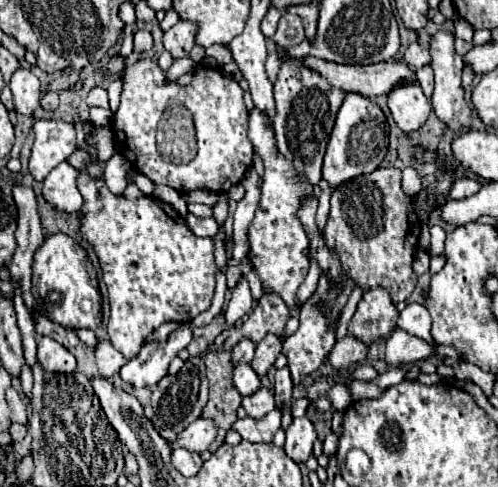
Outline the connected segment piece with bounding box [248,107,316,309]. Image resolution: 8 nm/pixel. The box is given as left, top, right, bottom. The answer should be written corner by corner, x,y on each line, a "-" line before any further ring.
254,107
250,111
250,121
248,121
248,139
260,155
264,163
264,173
262,173
262,199
256,209
256,215
248,227
248,259
252,269
258,273
262,281
262,291
264,293
276,293
282,297
282,301
288,305
288,309
296,309
296,291
306,279
308,273
308,257
306,249
310,245
310,237
306,229
302,227
302,221
298,217
298,209
304,205
306,197
316,197
312,191
312,183
306,181
302,173
296,171
294,163
286,159
280,149
276,147
274,139
274,129
272,129
272,119

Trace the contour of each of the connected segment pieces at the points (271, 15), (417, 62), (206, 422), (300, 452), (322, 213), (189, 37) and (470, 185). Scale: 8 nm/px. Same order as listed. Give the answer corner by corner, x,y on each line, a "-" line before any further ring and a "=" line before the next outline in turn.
270,7
270,9
268,9
266,17
262,19
262,33
264,33
266,37
272,37
272,35
276,33
276,27
278,27
280,17
282,17
282,11
280,11
280,9
276,9
276,7
=
412,43
412,45
406,49
404,59
406,59
406,63
408,63
412,69
418,69
418,67
430,63
430,51
428,51
426,47
420,47
420,43
=
200,417
190,427
186,427
186,433
182,433
182,437
178,437
178,441
174,441
172,447
184,447
188,451
204,453
204,451
210,449
214,439
216,439
216,423
214,423
214,419
=
306,417
294,419
292,425
286,429
286,445
284,445
284,451
286,451
286,455
292,461
304,463
312,455
314,441
316,441
314,425
=
320,179
320,197
318,197
318,211
316,211
316,227
318,231
324,235
324,227
326,227
326,221
328,221
328,213
330,213
330,195
332,195
332,189
330,189
330,183
326,179
=
180,19
174,27
170,27
164,33
164,47
172,53
174,59
186,57
190,53
190,49
194,47
196,33
198,33
198,25
196,23
=
462,177
458,179
454,185
452,185
452,191
450,191
450,197
452,199
466,199
474,193
478,193
482,187
482,183
478,179
472,179
472,177

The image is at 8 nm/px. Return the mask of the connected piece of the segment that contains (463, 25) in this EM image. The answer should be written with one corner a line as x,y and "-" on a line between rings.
458,17
458,19
454,19
454,27
456,27
456,37
462,37
464,41
472,41
472,37
474,37
474,27
466,21
466,19
462,19
462,17

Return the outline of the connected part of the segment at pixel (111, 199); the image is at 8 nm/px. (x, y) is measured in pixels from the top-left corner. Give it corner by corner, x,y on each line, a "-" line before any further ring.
88,165
78,175
78,189
84,197
84,205
80,209
80,235
94,247
100,267
102,279
108,287
110,297
110,321
108,321
108,337
114,349
118,349
124,357
132,359
138,355
142,341
162,323
166,321
192,321
196,315
204,313
214,295
216,280
214,265
214,241
210,237
194,237
190,233
186,221
178,215
176,209
170,209
164,201
156,197
142,199
126,199
110,193
108,185
100,177
88,175

